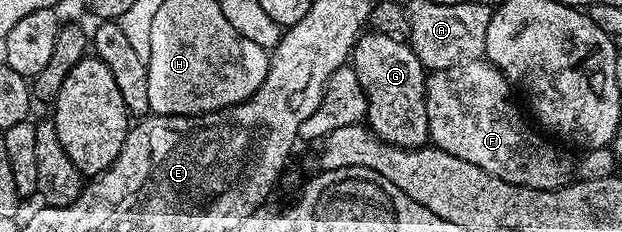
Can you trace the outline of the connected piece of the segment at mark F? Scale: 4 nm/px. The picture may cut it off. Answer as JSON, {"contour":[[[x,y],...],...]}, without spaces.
{"contour":[[[468,60],[462,64],[456,64],[450,68],[438,68],[428,73],[425,82],[425,101],[427,102],[427,122],[429,123],[429,138],[436,147],[443,149],[447,154],[455,154],[455,158],[463,158],[463,162],[471,162],[471,166],[479,166],[479,170],[487,170],[487,174],[495,174],[495,178],[503,178],[512,184],[527,186],[528,188],[560,188],[570,179],[569,172],[565,169],[565,164],[561,161],[561,156],[545,140],[536,140],[529,136],[529,128],[525,125],[525,120],[521,117],[521,112],[509,101],[509,91],[511,85],[507,77],[494,68],[488,60]]]}

